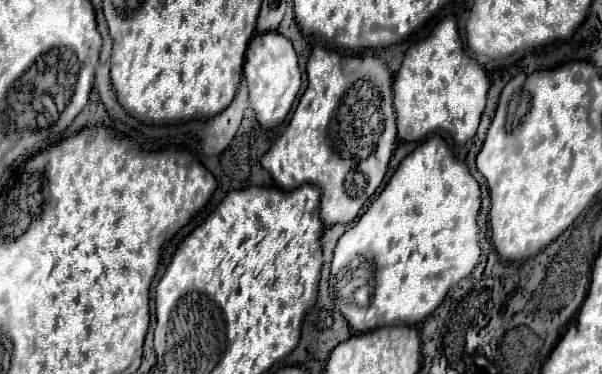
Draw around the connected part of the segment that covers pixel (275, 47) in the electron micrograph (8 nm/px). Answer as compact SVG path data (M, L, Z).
M268 32L268 34L256 34L246 50L246 62L244 62L244 80L250 90L250 104L256 112L258 124L268 130L284 122L288 116L300 86L302 86L302 76L298 68L298 58L292 48L292 42L284 38L278 32Z

